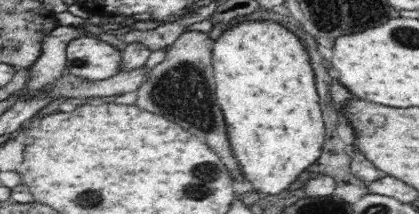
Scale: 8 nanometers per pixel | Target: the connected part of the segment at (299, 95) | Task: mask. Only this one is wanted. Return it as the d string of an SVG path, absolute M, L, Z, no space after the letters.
M248 20L232 26L215 42L211 51L215 96L226 119L226 134L232 156L238 162L238 170L259 195L281 194L303 171L318 161L325 143L325 121L306 49L292 31L278 23Z

